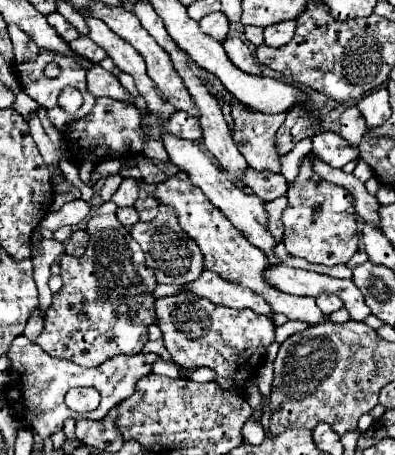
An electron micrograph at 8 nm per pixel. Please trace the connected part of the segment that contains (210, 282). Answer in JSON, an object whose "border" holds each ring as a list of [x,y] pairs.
{"border":[[[204,271],[196,281],[186,285],[188,291],[194,291],[200,297],[206,297],[218,305],[224,307],[234,307],[234,309],[252,309],[260,315],[266,315],[268,319],[274,317],[274,313],[270,313],[270,305],[266,305],[266,301],[262,301],[262,297],[258,297],[256,293],[250,293],[250,289],[246,289],[244,285],[234,285],[232,281],[226,281],[224,277],[218,277],[218,273],[210,273]]]}

